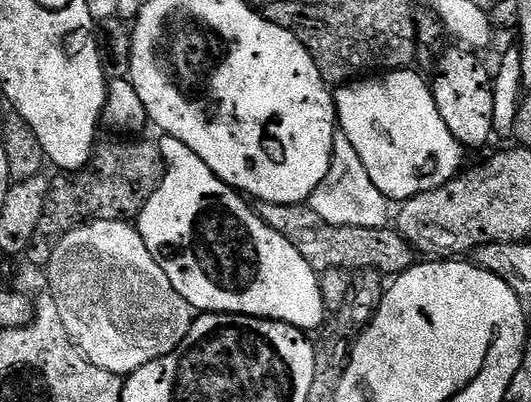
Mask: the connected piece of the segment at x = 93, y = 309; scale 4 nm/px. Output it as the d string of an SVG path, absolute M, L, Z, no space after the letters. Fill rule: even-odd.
M89 221L71 229L55 242L56 250L46 263L50 295L56 300L62 323L73 345L102 371L127 375L170 355L186 339L194 310L166 279L166 271L150 255L139 228L127 221Z

